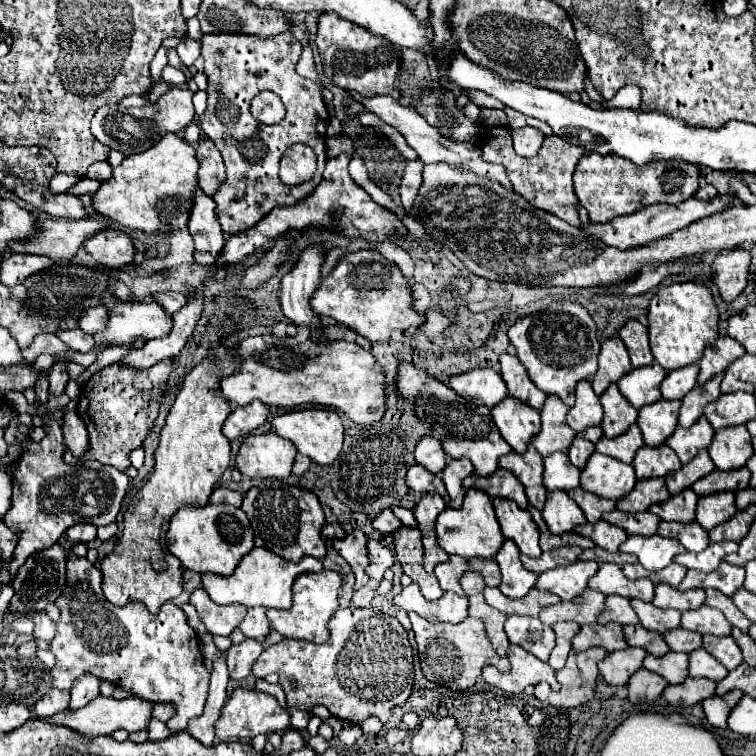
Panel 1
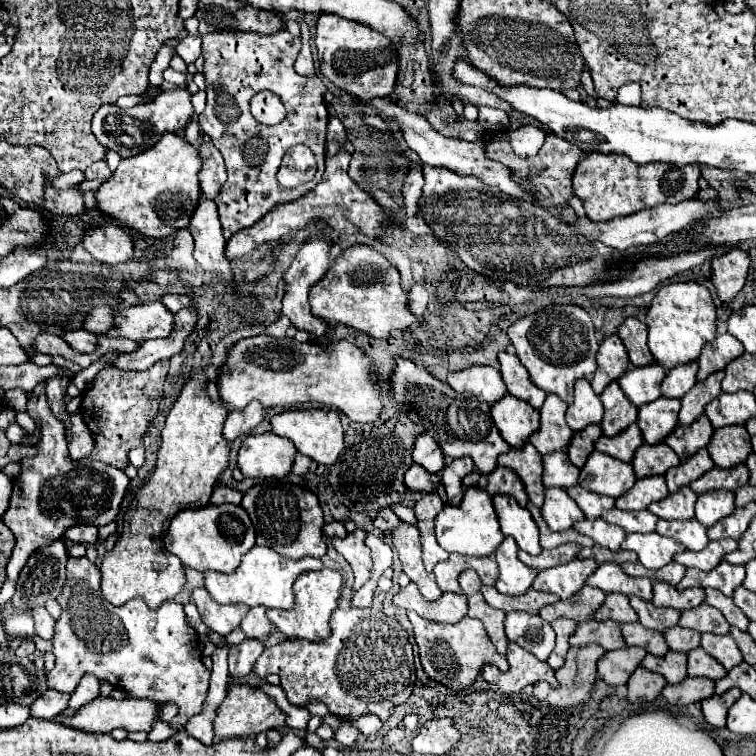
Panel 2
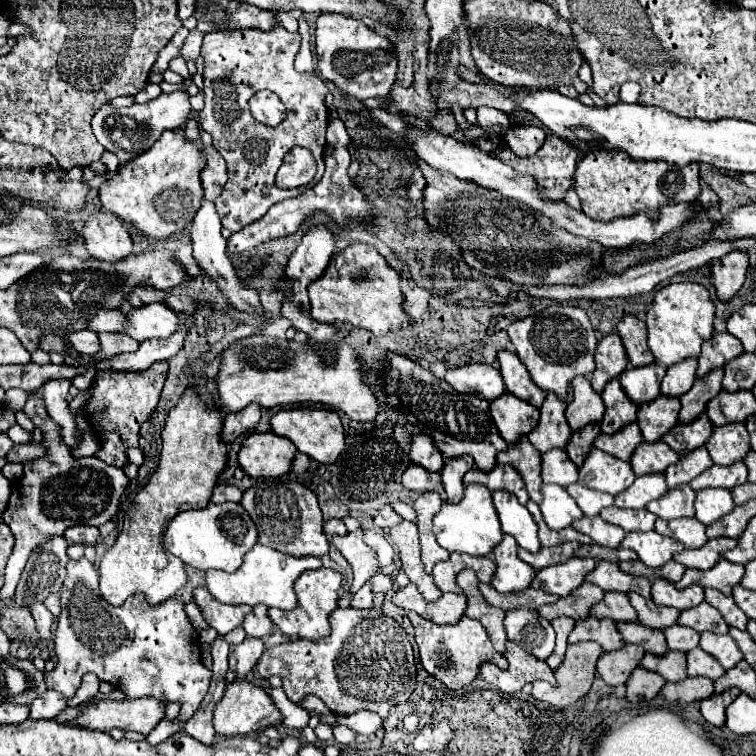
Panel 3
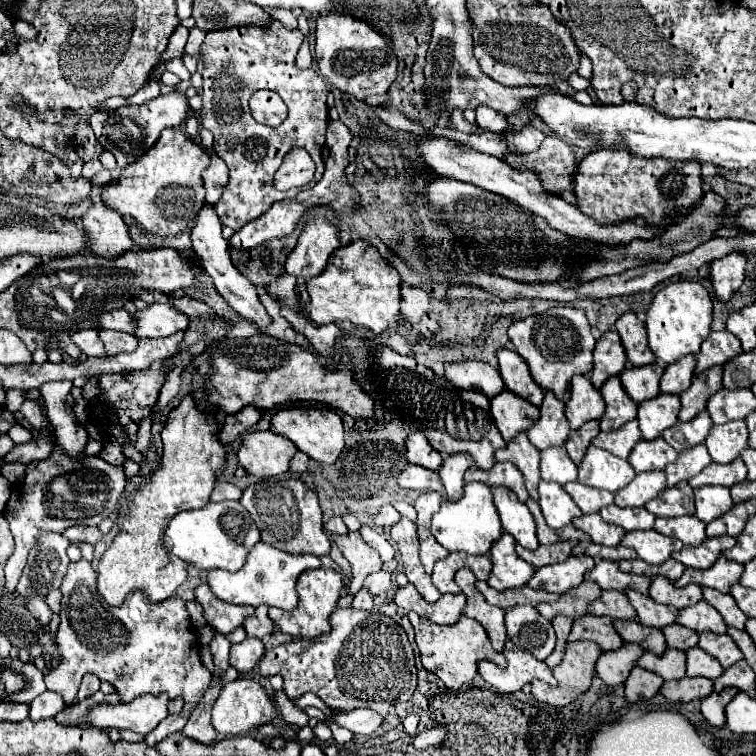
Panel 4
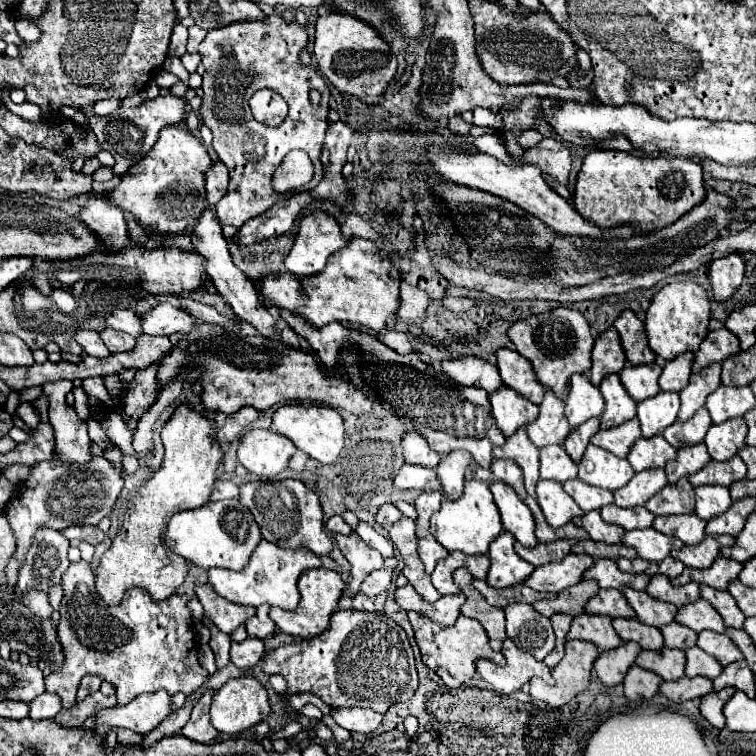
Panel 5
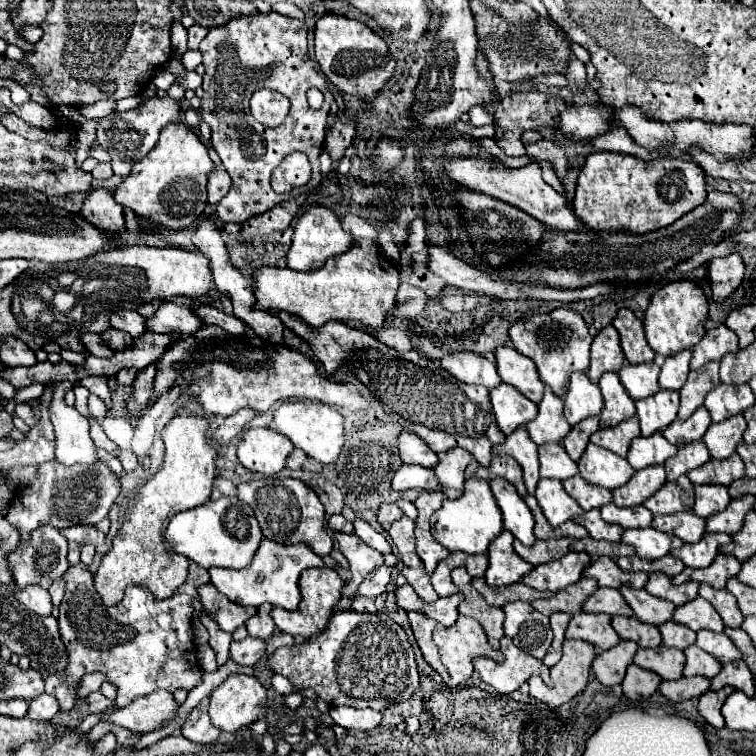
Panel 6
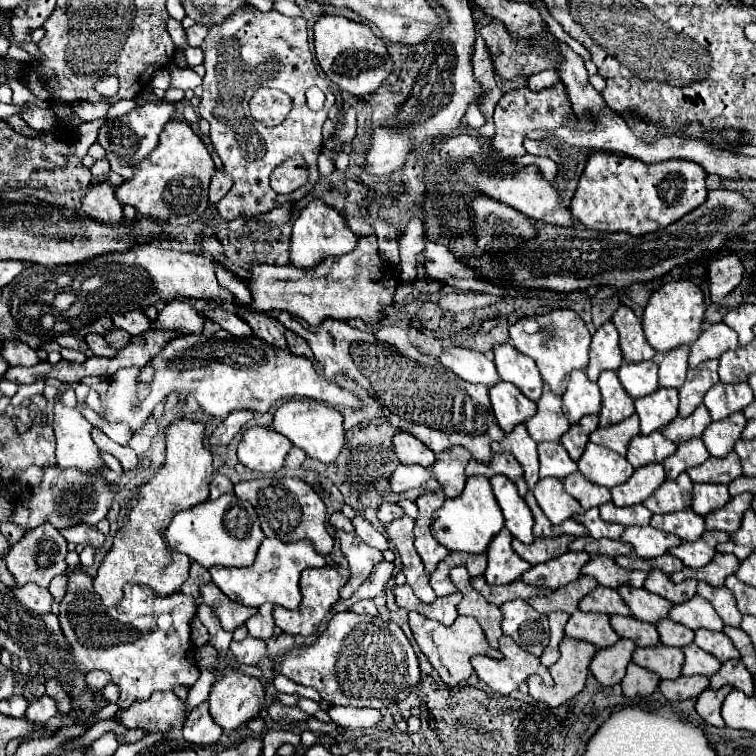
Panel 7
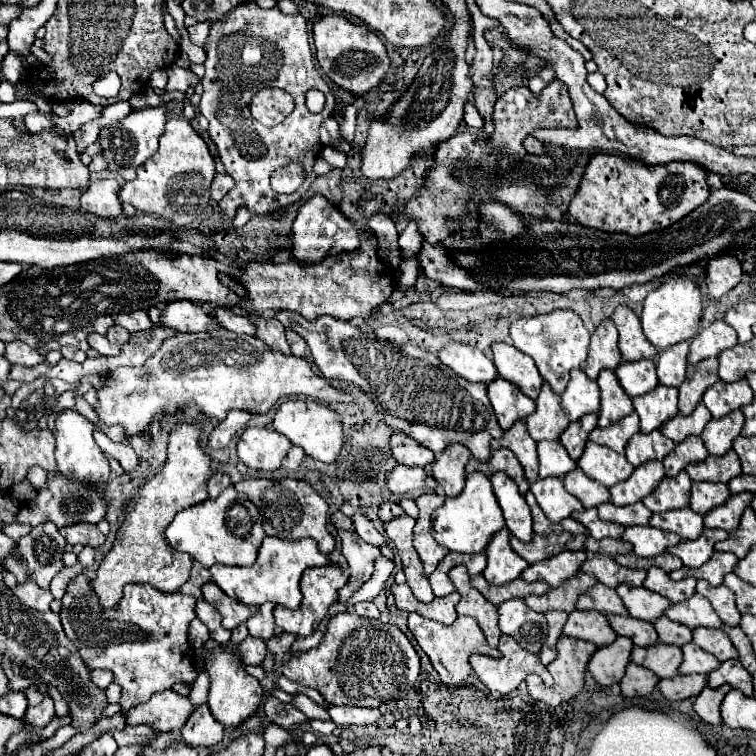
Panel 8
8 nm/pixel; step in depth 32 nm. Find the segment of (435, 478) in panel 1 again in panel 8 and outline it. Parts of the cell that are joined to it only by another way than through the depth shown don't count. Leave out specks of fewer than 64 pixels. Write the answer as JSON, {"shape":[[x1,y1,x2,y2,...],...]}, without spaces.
{"shape":[[398,464,390,472,390,476,386,478,386,484,388,484,388,490,394,494,404,494,408,490,428,488,428,486,432,486,432,490,434,490,438,486,426,468,404,466,404,464]]}

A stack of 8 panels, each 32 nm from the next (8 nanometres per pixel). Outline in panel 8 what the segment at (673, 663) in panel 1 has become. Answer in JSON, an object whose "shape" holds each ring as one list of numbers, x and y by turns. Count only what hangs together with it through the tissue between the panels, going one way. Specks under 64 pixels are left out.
{"shape":[[656,644,652,648,636,646,632,650,632,662,652,670,658,678,674,678,682,664,682,650,666,644]]}

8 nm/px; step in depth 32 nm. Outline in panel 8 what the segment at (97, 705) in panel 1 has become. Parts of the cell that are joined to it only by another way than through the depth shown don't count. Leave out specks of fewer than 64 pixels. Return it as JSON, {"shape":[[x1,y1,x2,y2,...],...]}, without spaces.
{"shape":[[164,690,154,694,148,702,124,712,124,718,128,726,148,724,158,732,172,732,180,730,192,712,194,706,188,698,178,696,174,690]]}

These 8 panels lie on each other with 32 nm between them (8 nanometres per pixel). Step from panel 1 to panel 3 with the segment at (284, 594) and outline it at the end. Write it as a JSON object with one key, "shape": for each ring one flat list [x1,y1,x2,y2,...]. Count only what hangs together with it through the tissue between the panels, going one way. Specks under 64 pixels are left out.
{"shape":[[254,544,254,548,244,556,244,562,236,572,226,574,220,570,206,570,206,588,222,604,248,604,248,606,264,604,268,608,274,606,280,610,292,610,296,606,296,594,294,594,296,578,302,572,316,568,322,568,322,562,314,556,290,558,286,554,270,550,268,546]]}

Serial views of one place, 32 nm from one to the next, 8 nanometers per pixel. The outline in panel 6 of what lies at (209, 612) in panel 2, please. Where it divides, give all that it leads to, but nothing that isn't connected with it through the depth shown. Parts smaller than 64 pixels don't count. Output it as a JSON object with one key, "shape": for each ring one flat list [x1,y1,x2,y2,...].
{"shape":[[210,584,198,586,196,590,198,590,200,602,204,606,204,612,208,616,212,616,224,632,234,632,250,616,256,614,256,608,238,606,236,602,226,602,226,598,222,598,222,594,218,594,218,590,214,590,214,586,210,586]]}

